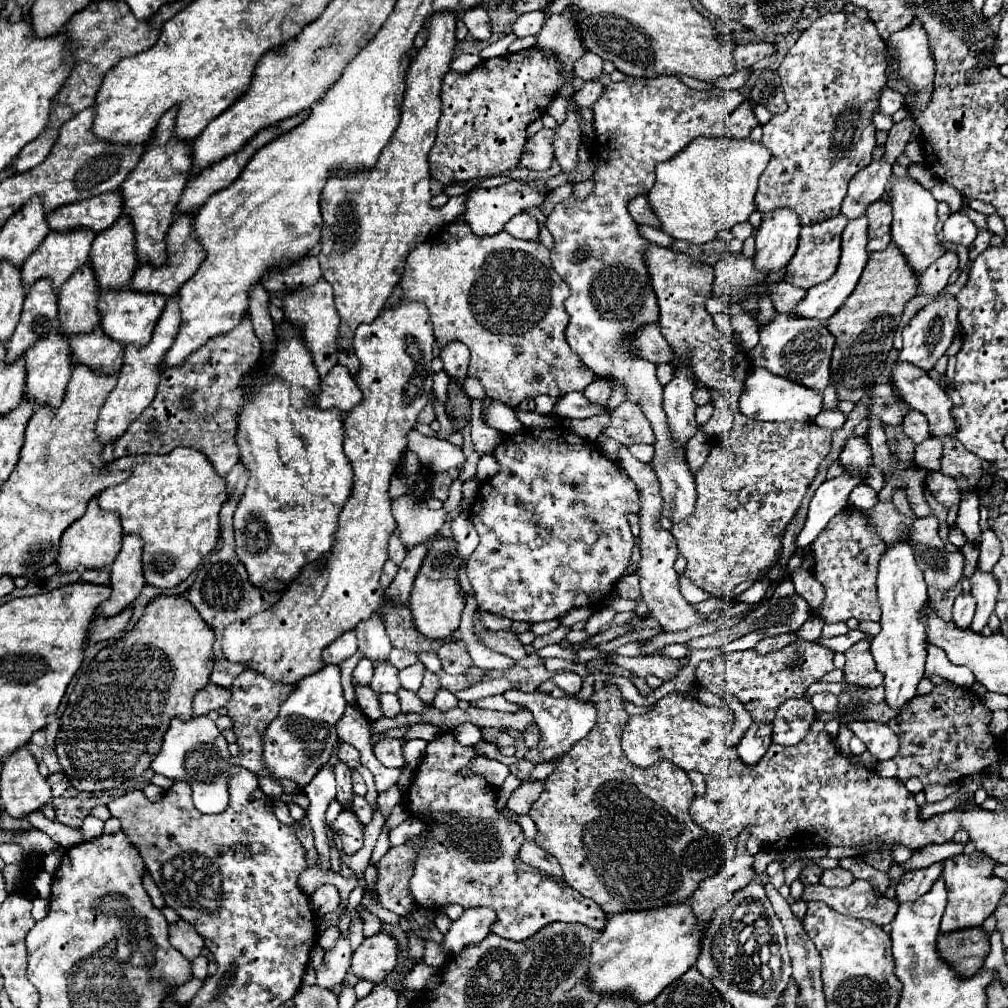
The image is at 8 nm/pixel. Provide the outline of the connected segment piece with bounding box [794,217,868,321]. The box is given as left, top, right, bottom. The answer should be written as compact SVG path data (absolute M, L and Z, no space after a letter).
M860 217L856 221L850 221L846 225L846 229L842 231L842 257L840 257L840 265L836 269L836 273L824 281L824 283L818 283L814 289L808 289L806 297L802 299L802 303L794 309L796 315L800 317L814 317L814 319L820 319L820 321L826 321L830 319L838 309L840 305L850 297L850 293L854 291L860 275L862 275L862 269L868 261L868 251L866 251L866 243L868 243L868 237L866 237L866 217Z

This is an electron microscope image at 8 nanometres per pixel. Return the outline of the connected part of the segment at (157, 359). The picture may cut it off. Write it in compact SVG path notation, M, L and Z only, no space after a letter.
M168 299L156 327L154 327L154 333L152 333L152 339L148 345L144 347L134 347L134 345L128 345L124 349L124 363L122 363L122 369L118 373L118 383L116 387L110 391L106 403L102 405L100 409L100 415L98 415L98 421L96 421L96 439L102 443L102 445L108 445L110 441L122 437L126 433L126 429L130 427L130 423L140 415L142 409L148 407L148 403L154 399L156 395L156 387L158 387L158 381L160 381L160 371L158 371L158 365L162 363L162 357L164 353L168 351L170 343L174 343L174 335L178 331L178 323L180 323L180 317L178 317L178 303L176 299Z

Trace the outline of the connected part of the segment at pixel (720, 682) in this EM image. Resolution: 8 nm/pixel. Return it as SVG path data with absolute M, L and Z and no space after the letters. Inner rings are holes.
M800 639L768 655L758 655L754 651L736 651L736 653L720 655L708 663L702 661L696 667L696 679L700 681L702 687L706 687L708 691L720 697L726 697L726 695L738 697L744 703L744 707L750 711L754 721L772 721L774 711L778 709L780 703L792 697L804 697L804 691L810 683L822 679L822 675L834 669L832 657L834 657L832 649L818 645L816 641ZM796 653L802 655L802 661L800 665L792 667Z

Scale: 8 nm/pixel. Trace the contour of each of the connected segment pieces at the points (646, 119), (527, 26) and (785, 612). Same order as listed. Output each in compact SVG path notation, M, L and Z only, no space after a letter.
M626 77L620 83L610 83L604 95L592 105L594 109L594 129L598 139L598 169L594 173L596 187L584 199L576 201L568 197L558 203L554 211L546 217L546 227L554 237L552 249L552 267L556 273L570 285L570 297L564 301L566 311L570 315L570 323L566 327L566 341L570 349L578 353L588 369L594 371L596 377L604 379L620 379L626 383L628 399L634 399L642 405L648 421L652 423L656 443L654 443L654 471L662 485L662 517L668 517L672 523L688 519L696 507L696 485L694 477L686 467L686 455L682 449L676 449L670 443L670 433L666 425L666 415L662 411L662 385L656 379L656 365L644 359L630 355L630 351L620 347L620 339L632 335L642 325L658 321L658 303L652 291L648 271L644 267L644 249L646 239L638 235L636 221L630 217L626 205L632 197L640 193L648 193L656 181L654 167L658 161L668 161L678 155L690 141L696 137L726 137L726 119L730 113L744 101L740 91L724 91L714 95L710 91L694 91L686 87L678 77L656 77L656 79L638 79Z
M530 11L518 17L518 21L512 25L516 37L528 37L528 35L538 35L542 23L544 23L544 11Z
M786 579L784 583L780 583L774 591L774 595L760 603L760 607L756 607L754 611L750 611L748 615L744 615L734 627L730 629L718 629L716 633L712 635L704 635L704 637L698 637L698 639L692 639L688 641L688 645L692 649L708 649L708 647L720 647L720 645L726 645L734 639L740 639L748 633L760 633L762 637L776 637L776 635L782 635L782 633L794 633L802 627L802 623L810 617L810 607L808 603L794 591L794 585L790 579Z

